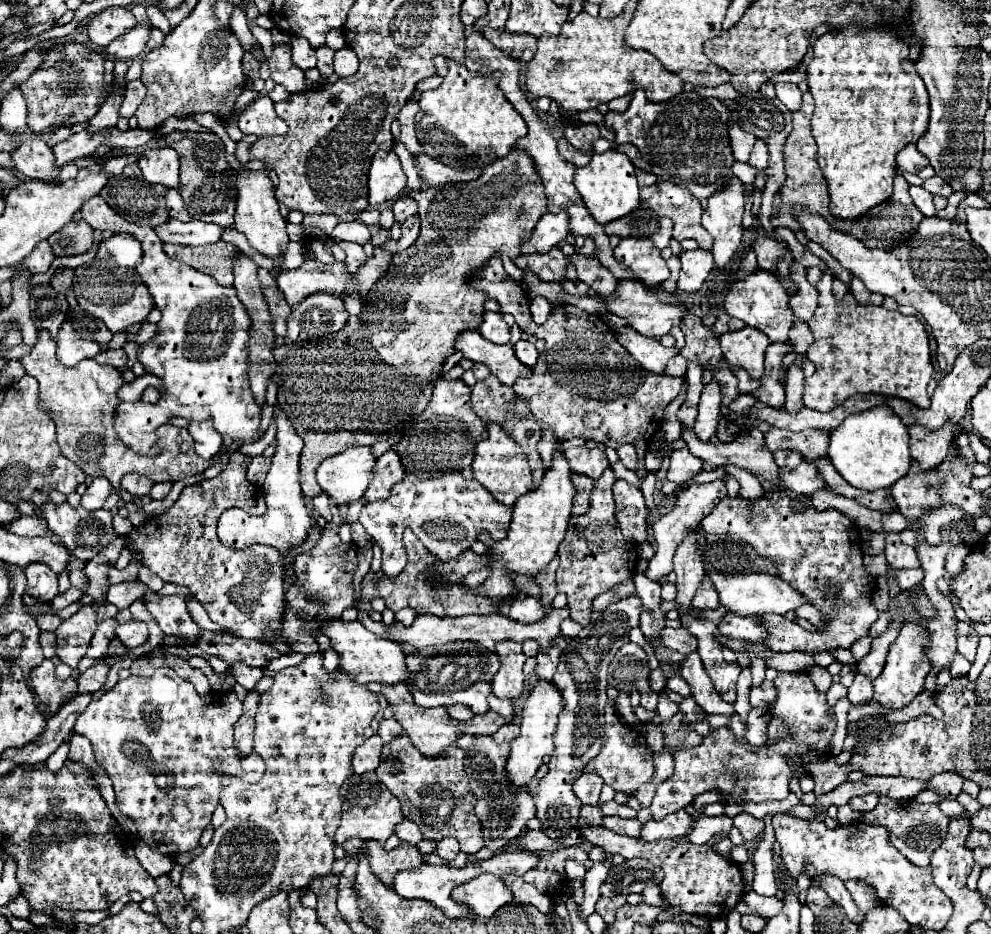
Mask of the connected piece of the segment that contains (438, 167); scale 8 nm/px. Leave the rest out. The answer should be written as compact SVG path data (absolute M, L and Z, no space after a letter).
M420 155L418 159L418 167L422 173L422 179L426 181L426 185L434 187L434 185L448 185L448 183L456 183L456 181L472 181L480 177L480 169L470 169L470 171L462 171L462 169L452 169L444 163L438 163L434 159L430 159L428 155Z

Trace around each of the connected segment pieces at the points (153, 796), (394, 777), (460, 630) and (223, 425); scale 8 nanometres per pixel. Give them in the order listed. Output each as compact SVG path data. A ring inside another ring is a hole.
M158 669L152 677L128 677L128 679L120 679L110 691L106 691L98 701L92 701L88 705L88 709L78 717L76 725L74 725L74 731L80 733L80 735L86 735L92 743L92 749L94 749L94 757L96 757L96 763L108 773L108 777L112 779L112 785L114 785L114 791L116 791L116 805L118 809L128 815L130 819L134 819L136 823L136 829L138 829L138 835L140 839L152 849L152 851L158 851L162 855L174 855L174 853L186 853L186 851L192 851L198 847L198 841L200 841L200 835L202 831L210 825L210 817L218 805L218 797L220 797L220 789L222 789L221 780L224 780L225 776L241 776L248 783L257 783L262 775L266 771L266 765L255 751L252 751L250 755L242 757L236 747L234 747L234 725L236 721L240 719L240 713L242 713L242 701L234 695L234 693L208 693L208 695L198 695L194 685L184 681L182 677L178 677L172 669ZM217 763L223 763L223 774L219 774L214 770L214 766Z
M402 735L382 749L382 763L376 771L378 779L398 797L402 805L402 815L420 825L424 839L434 843L456 837L460 843L460 851L478 853L484 847L482 841L482 823L474 813L476 797L468 785L468 777L464 771L464 751L458 747L446 749L442 757L426 757L414 749L412 741Z
M552 609L550 615L546 615L542 621L538 623L518 623L512 621L510 617L504 617L500 613L492 613L492 615L462 615L462 617L434 617L434 615L416 615L414 623L410 627L404 627L402 623L394 621L392 625L388 625L388 637L390 641L396 643L408 643L416 649L424 649L424 647L434 647L434 645L444 645L444 643L452 643L452 641L474 641L480 643L482 647L486 647L488 651L494 651L496 643L500 641L516 641L516 643L524 643L528 639L538 641L538 645L542 649L548 649L552 639L560 633L560 623L570 616L569 609Z
M100 195L92 197L90 201L84 201L80 207L80 213L82 213L82 219L86 223L90 223L92 229L110 231L110 233L130 233L134 239L138 239L142 243L144 257L136 271L144 279L146 287L150 289L150 293L156 301L156 307L162 313L156 335L150 341L146 341L144 345L140 345L140 349L138 349L138 361L144 365L144 369L162 379L162 397L156 405L140 403L140 401L138 403L120 403L116 409L116 417L114 417L114 429L118 433L118 439L126 447L134 449L136 453L140 453L144 457L154 457L154 453L162 451L162 447L158 445L156 435L154 435L156 429L160 425L168 423L168 419L172 419L172 417L184 417L188 421L212 419L214 427L220 435L228 437L230 441L240 441L242 445L258 441L260 439L260 435L258 435L260 409L250 391L248 353L246 353L246 341L250 339L250 315L246 313L246 307L238 299L236 289L232 285L222 287L214 277L210 277L194 267L188 267L182 261L170 259L162 251L162 241L158 239L158 235L154 233L154 229L150 225L138 227L134 223L128 223L124 217L114 213Z

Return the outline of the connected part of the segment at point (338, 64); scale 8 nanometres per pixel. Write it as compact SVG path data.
M346 45L342 49L338 49L334 55L334 73L338 77L348 77L348 75L356 73L356 69L358 69L356 53Z

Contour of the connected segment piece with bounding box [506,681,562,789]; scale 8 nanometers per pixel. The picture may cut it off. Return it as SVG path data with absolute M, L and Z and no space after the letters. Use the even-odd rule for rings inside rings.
M538 681L534 691L530 693L530 697L526 699L526 705L524 705L524 711L522 711L522 723L520 723L522 733L520 733L520 737L516 737L510 743L512 751L506 759L506 775L508 775L508 781L516 789L530 787L530 781L532 781L534 773L538 771L538 767L544 763L544 757L552 755L554 733L556 733L556 727L558 727L558 713L560 711L562 711L560 691L548 681Z

